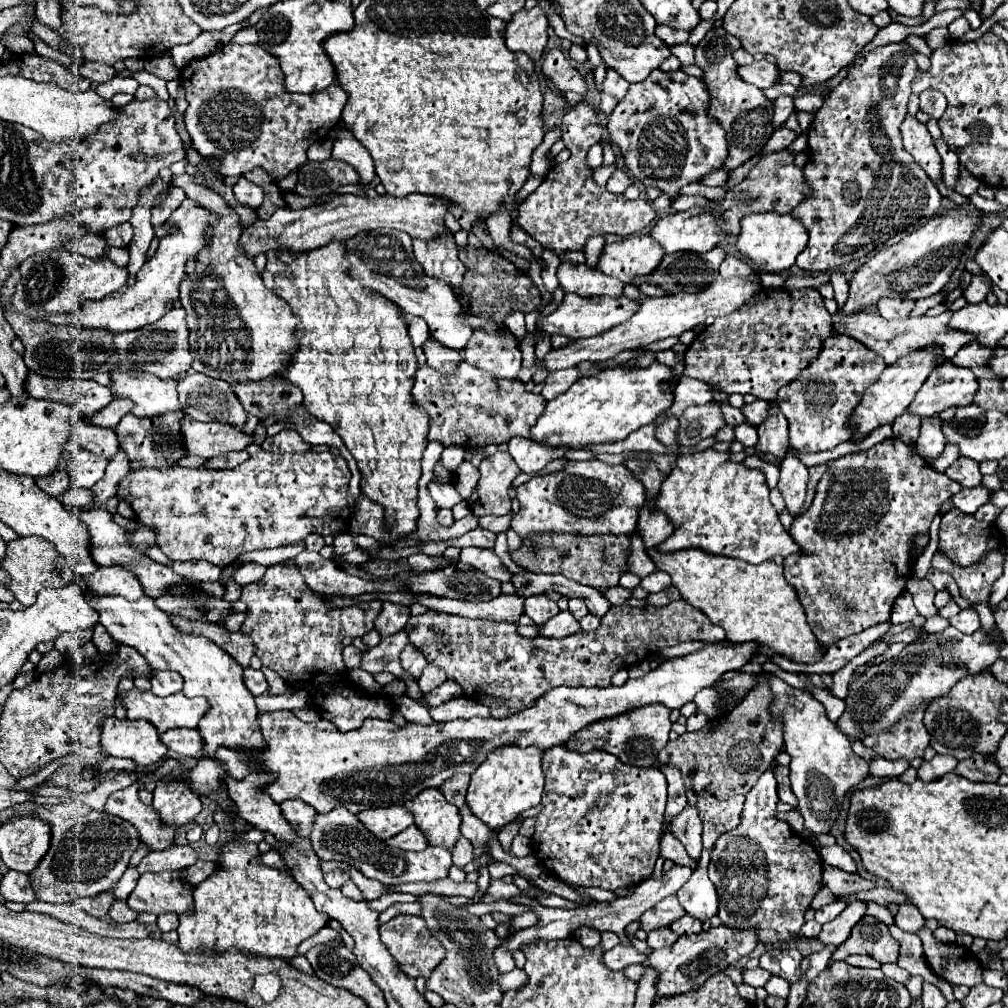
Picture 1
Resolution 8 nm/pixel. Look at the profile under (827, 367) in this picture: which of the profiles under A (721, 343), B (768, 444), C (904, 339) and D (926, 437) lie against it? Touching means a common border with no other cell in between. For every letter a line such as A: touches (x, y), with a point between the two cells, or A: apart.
A: touches (804, 368)
B: touches (787, 422)
C: touches (865, 346)
D: apart

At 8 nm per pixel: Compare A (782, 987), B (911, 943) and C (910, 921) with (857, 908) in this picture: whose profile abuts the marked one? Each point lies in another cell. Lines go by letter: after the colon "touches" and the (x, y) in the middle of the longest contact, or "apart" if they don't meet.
A: apart
B: apart
C: apart

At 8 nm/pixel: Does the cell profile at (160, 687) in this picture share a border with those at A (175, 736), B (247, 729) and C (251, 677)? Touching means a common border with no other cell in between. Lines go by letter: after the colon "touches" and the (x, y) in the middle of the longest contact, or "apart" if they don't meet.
A: apart
B: touches (173, 671)
C: apart

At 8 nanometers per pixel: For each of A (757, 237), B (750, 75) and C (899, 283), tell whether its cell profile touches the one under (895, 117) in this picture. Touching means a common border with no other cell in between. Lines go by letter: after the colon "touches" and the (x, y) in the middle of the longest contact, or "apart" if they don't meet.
A: touches (803, 228)
B: apart
C: touches (929, 219)

